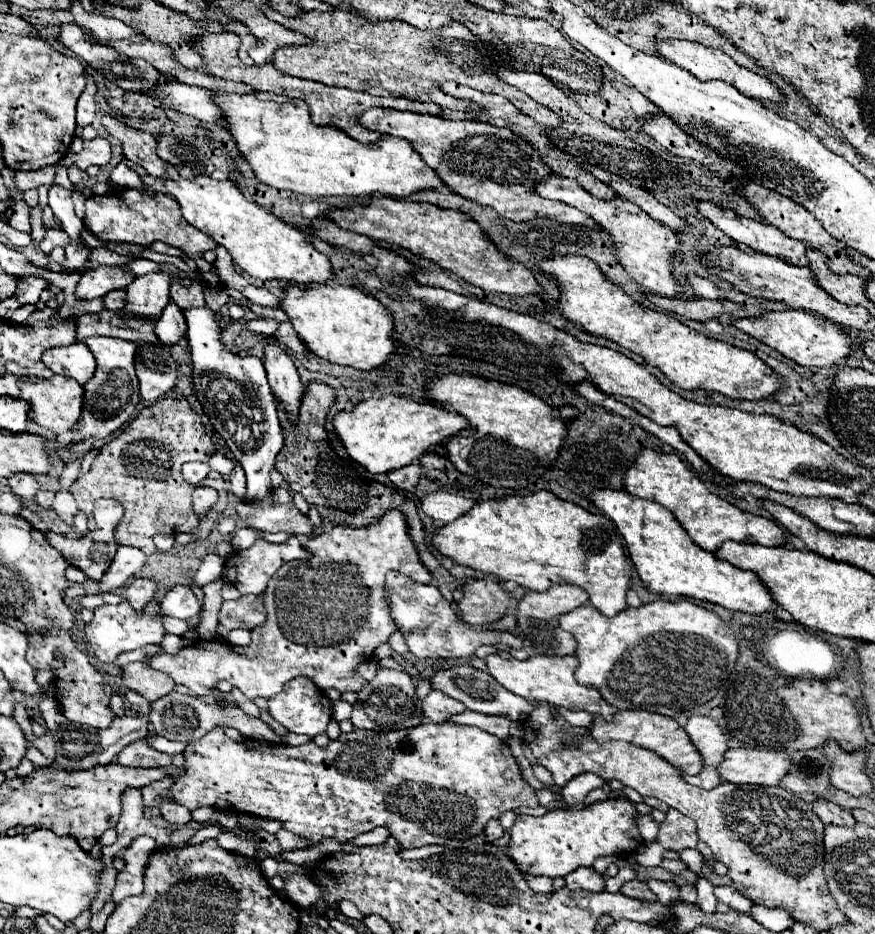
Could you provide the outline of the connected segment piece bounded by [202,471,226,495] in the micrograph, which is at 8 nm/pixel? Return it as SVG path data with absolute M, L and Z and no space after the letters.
M210 471L208 473L208 477L204 479L204 483L202 485L206 485L206 487L214 487L218 493L222 493L224 495L224 489L226 489L226 479L224 479L224 475L220 475L220 473L216 473L216 471Z

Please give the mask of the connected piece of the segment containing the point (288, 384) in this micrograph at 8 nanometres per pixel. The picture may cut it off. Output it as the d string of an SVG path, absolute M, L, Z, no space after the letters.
M272 339L264 349L264 367L268 373L272 393L284 403L284 409L288 411L288 415L292 417L290 421L294 423L304 385L300 381L294 361L286 355L286 351L278 345L276 339Z

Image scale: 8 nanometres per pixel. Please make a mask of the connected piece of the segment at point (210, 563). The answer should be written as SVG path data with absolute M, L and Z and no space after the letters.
M206 555L202 559L200 569L196 571L196 579L216 579L216 577L220 577L222 565L224 565L224 561L218 555Z

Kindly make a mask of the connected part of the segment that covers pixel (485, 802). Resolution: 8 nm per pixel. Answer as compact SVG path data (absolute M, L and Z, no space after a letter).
M422 723L422 725L412 727L412 729L390 731L390 733L354 729L352 733L342 733L326 749L318 747L316 743L306 743L306 745L298 745L298 747L262 745L260 741L254 741L254 739L244 739L244 741L238 743L238 741L232 741L230 737L226 737L222 727L216 727L216 729L208 731L202 739L190 741L182 755L184 755L184 775L180 779L176 779L176 785L172 787L172 799L176 803L184 805L190 811L194 811L198 807L216 807L216 809L232 809L232 811L238 811L238 813L252 813L252 815L258 815L258 817L278 819L278 821L284 821L284 829L288 829L292 833L298 833L302 837L308 837L312 843L318 843L324 837L336 837L342 843L342 841L348 841L348 839L352 839L360 833L372 831L374 827L388 827L392 837L396 837L404 849L438 845L438 843L446 843L448 839L470 839L470 837L482 833L486 823L490 819L498 817L504 811L514 811L516 807L522 807L522 805L524 807L536 807L538 805L536 789L530 787L526 783L526 779L522 777L518 761L504 741L500 741L498 737L492 737L490 733L484 733L482 729L468 727L468 725L454 725L454 723L442 723L442 725Z

